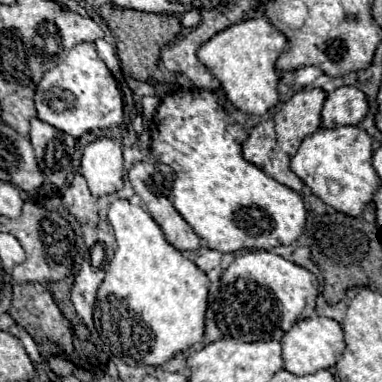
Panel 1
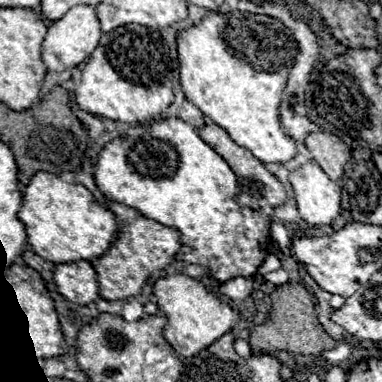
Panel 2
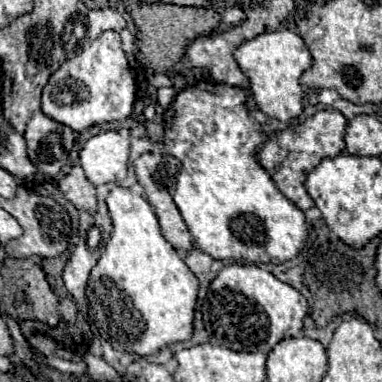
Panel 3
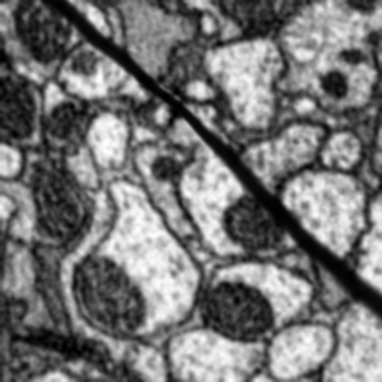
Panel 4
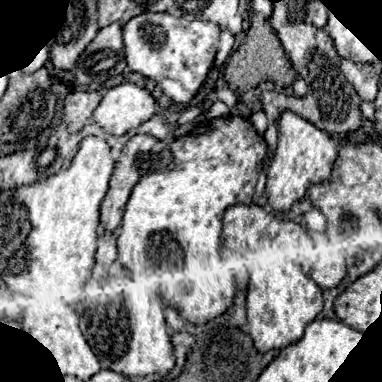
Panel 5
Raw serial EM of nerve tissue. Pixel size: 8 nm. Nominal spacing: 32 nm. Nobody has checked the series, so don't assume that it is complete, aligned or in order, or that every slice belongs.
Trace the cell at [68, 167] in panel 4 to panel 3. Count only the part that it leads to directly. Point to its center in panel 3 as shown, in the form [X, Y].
[75, 186]

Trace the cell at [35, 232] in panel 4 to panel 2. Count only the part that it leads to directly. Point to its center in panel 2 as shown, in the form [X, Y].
[346, 89]

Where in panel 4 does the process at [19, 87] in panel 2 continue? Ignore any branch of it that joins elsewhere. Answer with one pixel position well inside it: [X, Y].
[369, 360]

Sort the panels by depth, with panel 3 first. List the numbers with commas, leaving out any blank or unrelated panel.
3, 1, 5, 2, 4

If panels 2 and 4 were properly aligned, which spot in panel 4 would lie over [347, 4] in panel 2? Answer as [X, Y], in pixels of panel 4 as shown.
[18, 296]

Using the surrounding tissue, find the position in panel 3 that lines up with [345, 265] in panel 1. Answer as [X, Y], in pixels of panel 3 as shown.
[335, 292]

